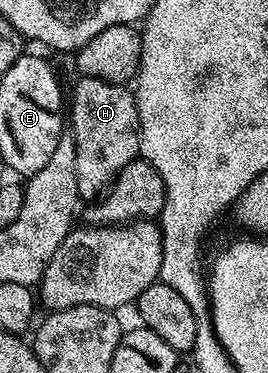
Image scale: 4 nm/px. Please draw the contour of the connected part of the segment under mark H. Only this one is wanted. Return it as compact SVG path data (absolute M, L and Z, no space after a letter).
M83 76L74 85L74 101L68 105L68 127L76 139L76 187L83 202L101 198L118 173L140 153L138 102L125 84L114 85L98 77Z

